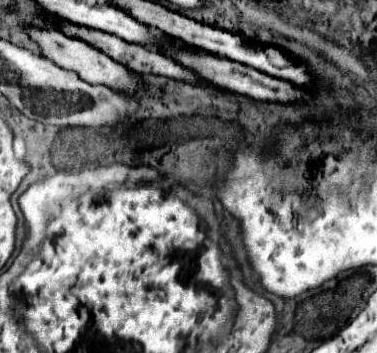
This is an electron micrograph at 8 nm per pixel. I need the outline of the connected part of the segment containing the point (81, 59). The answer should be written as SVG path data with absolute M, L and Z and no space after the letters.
M25 26L25 32L39 46L39 50L45 58L51 58L61 68L69 68L69 70L77 72L89 84L105 84L105 86L111 86L111 88L123 88L129 94L139 90L137 80L131 76L131 72L123 64L111 60L103 52L99 52L99 50L91 48L89 44L85 44L83 40L67 38L65 34L61 34L57 30L43 30L43 28L35 28L35 26Z

